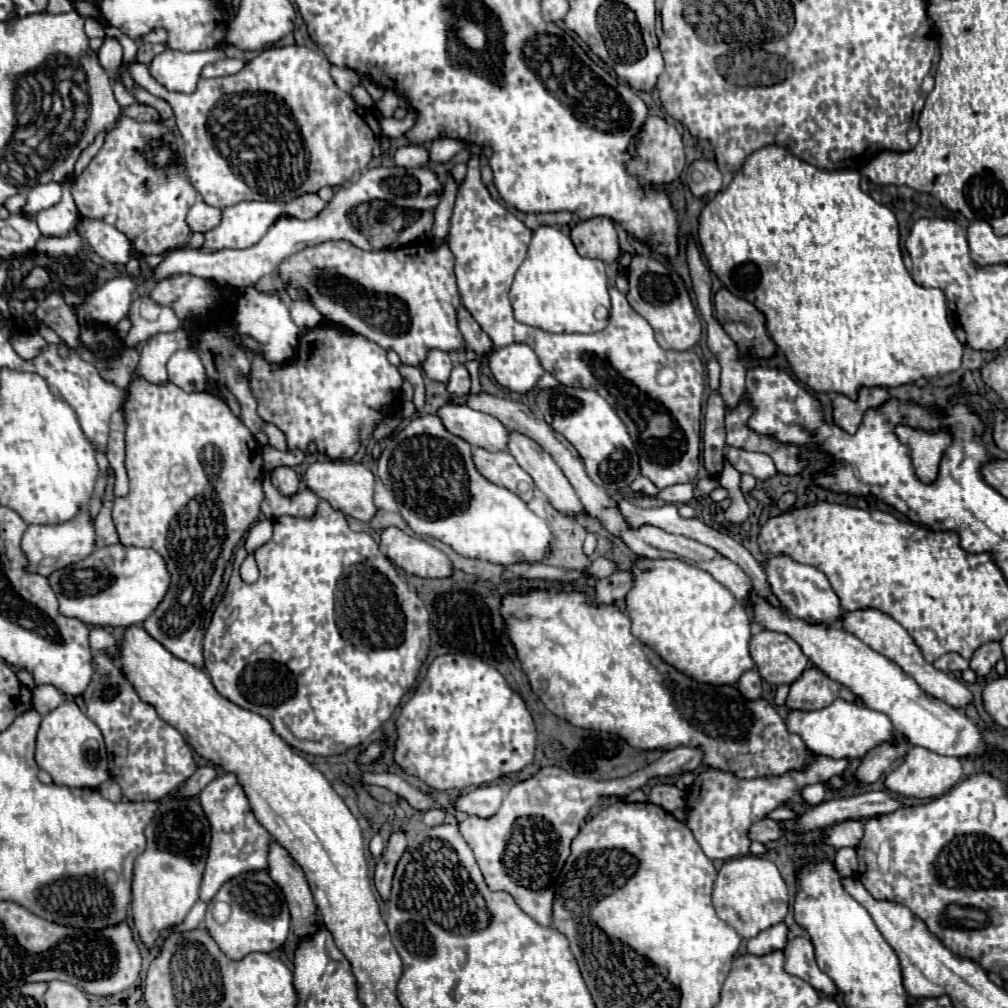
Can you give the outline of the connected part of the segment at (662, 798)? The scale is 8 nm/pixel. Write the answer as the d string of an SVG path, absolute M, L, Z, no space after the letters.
M654 785L648 795L648 801L672 813L686 805L686 793L676 785Z

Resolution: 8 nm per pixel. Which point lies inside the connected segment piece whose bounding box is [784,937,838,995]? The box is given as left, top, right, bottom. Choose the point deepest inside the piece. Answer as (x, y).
(799, 952)

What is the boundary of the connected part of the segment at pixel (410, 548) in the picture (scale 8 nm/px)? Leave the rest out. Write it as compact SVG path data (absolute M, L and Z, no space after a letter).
M396 527L382 531L382 547L386 551L386 557L410 575L442 579L450 577L454 571L446 553L418 537L406 535Z

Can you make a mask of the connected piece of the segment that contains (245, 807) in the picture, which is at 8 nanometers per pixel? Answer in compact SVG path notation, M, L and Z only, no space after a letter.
M224 773L210 781L200 793L200 805L212 827L210 855L206 861L206 871L200 887L200 899L210 901L218 889L228 881L248 871L266 871L268 869L268 849L272 843L270 833L256 821L248 797L238 783L234 773Z

